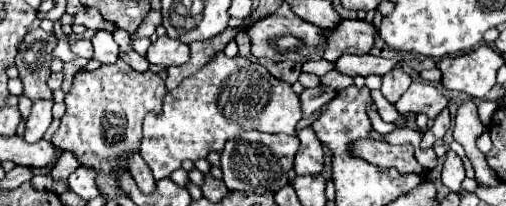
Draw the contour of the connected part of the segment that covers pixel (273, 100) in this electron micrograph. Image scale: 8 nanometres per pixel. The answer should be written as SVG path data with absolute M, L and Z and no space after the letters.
M217 53L215 59L211 59L203 69L189 75L175 87L173 91L167 91L163 107L157 115L147 115L143 121L143 141L141 141L141 157L153 171L153 177L165 179L175 169L181 169L185 159L197 161L205 159L211 151L221 153L221 147L233 139L233 135L239 135L241 131L263 131L263 133L285 133L295 135L295 125L301 119L301 107L299 97L293 93L291 85L285 81L279 81L271 77L265 67L261 67L255 61L243 59L243 57L225 57L223 53Z

